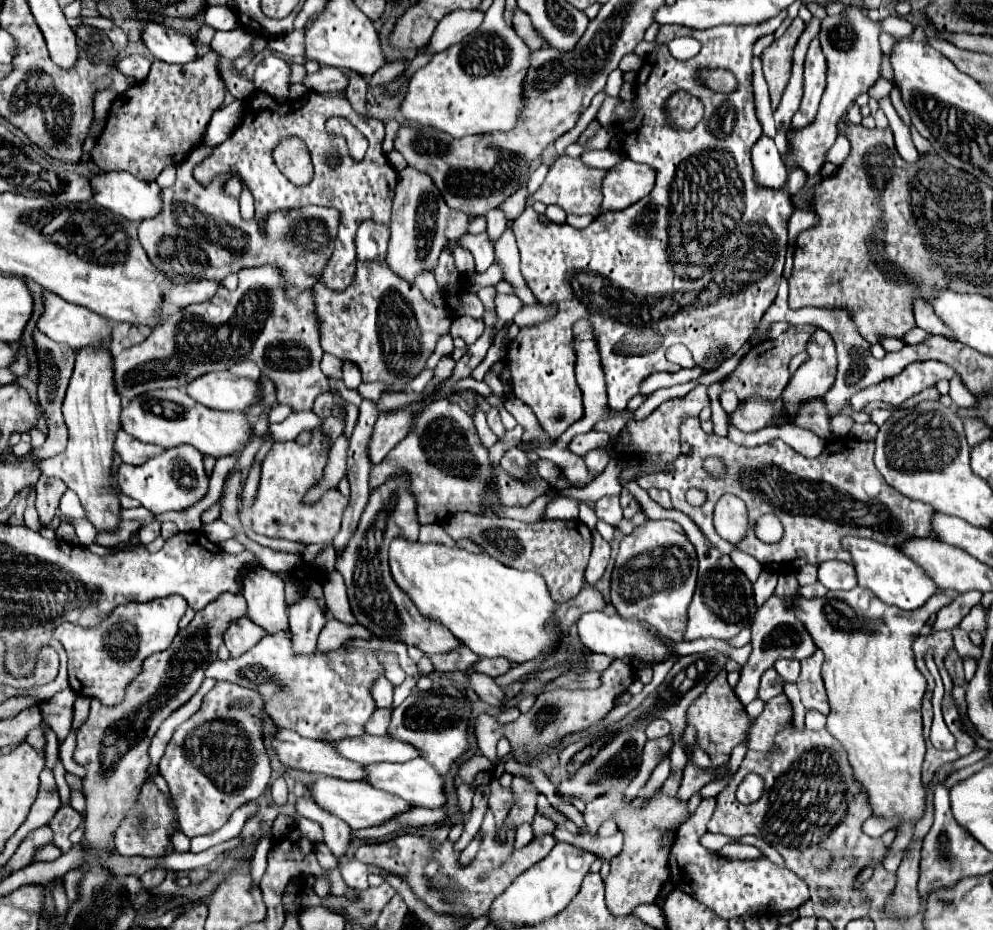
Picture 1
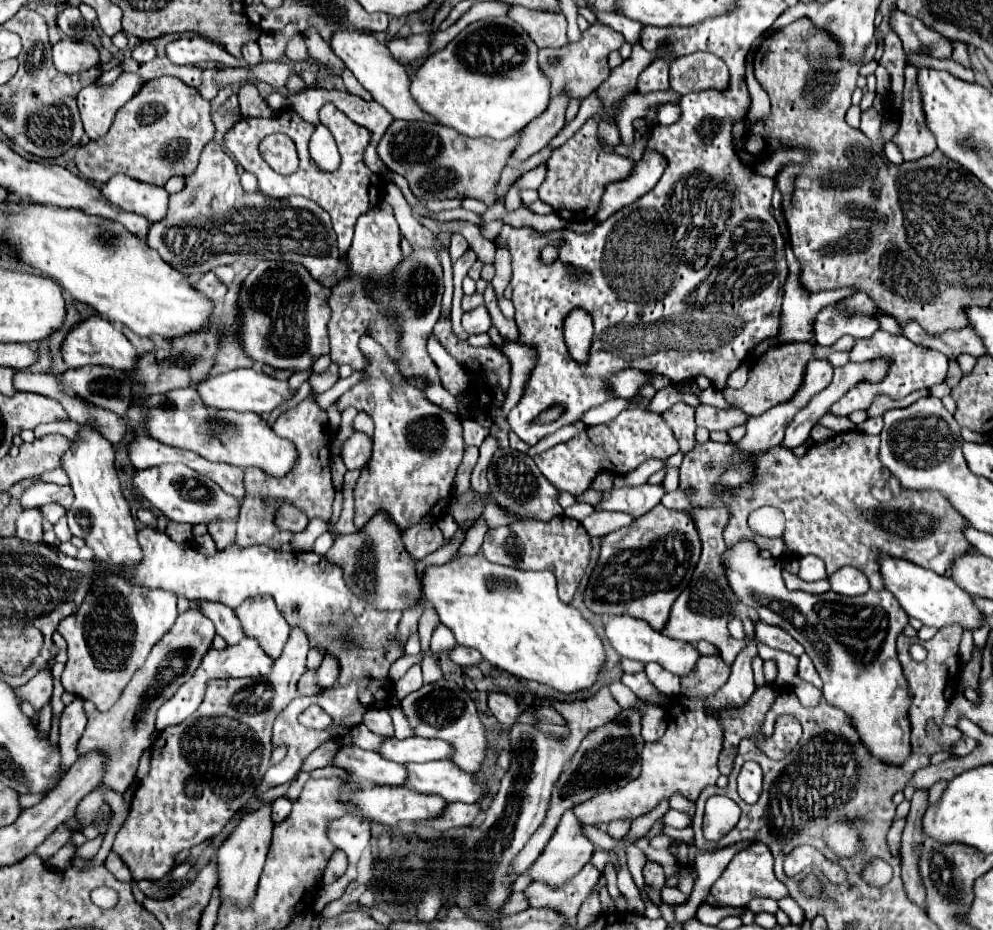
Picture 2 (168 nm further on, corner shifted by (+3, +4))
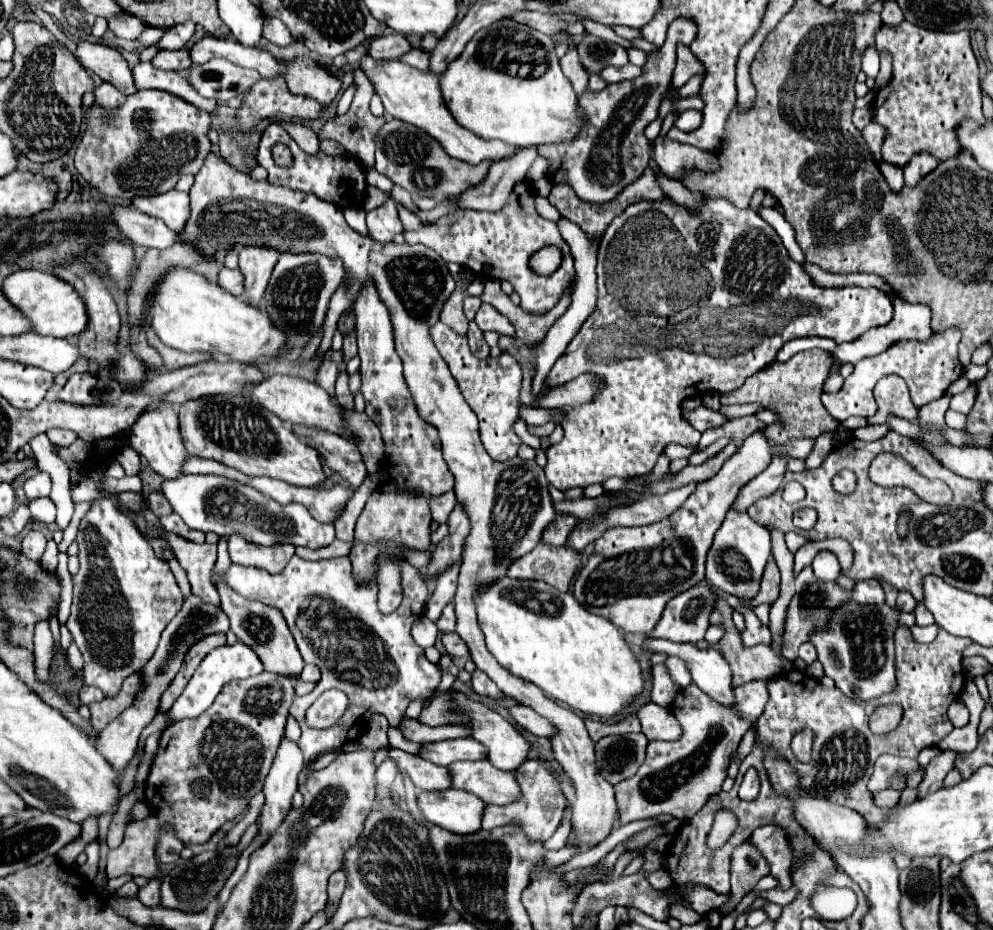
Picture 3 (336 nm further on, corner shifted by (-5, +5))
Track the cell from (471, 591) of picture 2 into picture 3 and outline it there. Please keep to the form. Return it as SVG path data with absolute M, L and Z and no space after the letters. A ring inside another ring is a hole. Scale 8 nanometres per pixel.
M506 576L476 594L476 610L478 624L486 636L486 646L494 658L512 674L536 684L552 700L560 700L574 710L604 720L622 714L626 706L644 692L642 668L628 648L624 634L608 622L608 618L584 610L570 592L560 592L544 582L512 580Z

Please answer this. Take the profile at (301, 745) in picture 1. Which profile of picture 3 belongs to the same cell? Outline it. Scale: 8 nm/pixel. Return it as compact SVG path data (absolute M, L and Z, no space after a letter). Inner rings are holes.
M396 748L390 750L390 760L396 762L400 772L408 772L414 786L420 790L452 788L452 782L448 782L448 768L444 768L444 766L438 766L420 756L412 756L412 754L406 754Z

